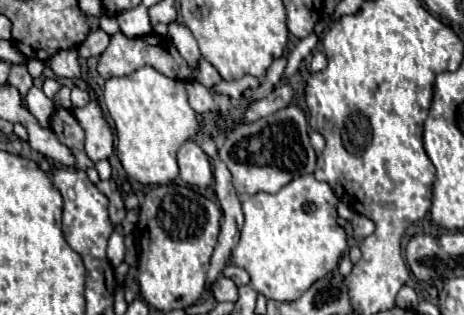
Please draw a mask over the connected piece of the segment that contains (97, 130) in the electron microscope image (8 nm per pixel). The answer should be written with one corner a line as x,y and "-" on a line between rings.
92,100
88,106
74,110
76,120
84,128
86,142
84,150
92,162
106,160
114,154
114,134
112,128
108,126
102,108
98,106
96,100

